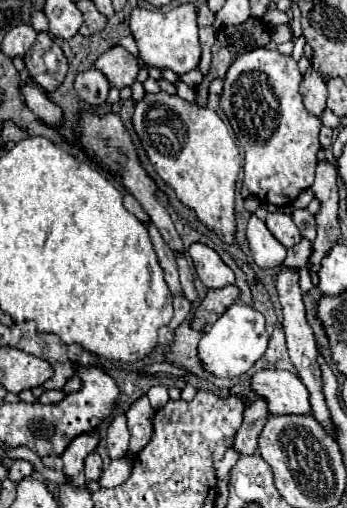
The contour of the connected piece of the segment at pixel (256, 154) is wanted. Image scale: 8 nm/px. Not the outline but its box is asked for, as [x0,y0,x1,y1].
[221,48,321,206]

